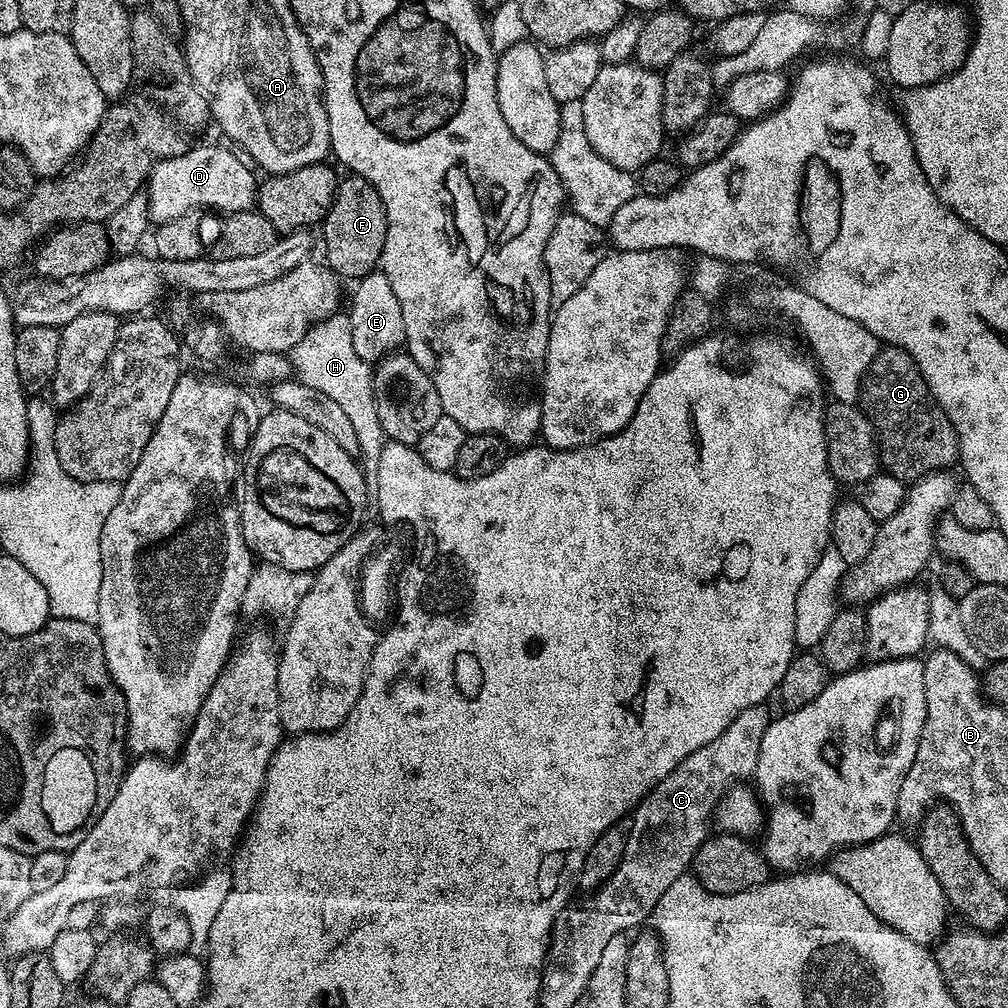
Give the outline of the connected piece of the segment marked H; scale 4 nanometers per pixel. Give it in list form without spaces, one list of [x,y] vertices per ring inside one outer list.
[[[339,312],[313,324],[292,348],[290,359],[299,382],[321,390],[345,411],[354,425],[363,469],[375,471],[386,437],[377,414],[372,368],[367,361],[358,358],[347,313]]]

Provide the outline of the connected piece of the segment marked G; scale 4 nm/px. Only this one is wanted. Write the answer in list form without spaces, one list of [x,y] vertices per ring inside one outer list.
[[[881,350],[868,367],[868,374],[864,384],[860,387],[859,403],[862,411],[872,422],[873,428],[882,437],[880,448],[880,463],[883,471],[891,479],[905,482],[915,482],[923,476],[930,476],[934,472],[951,469],[951,464],[957,463],[960,455],[960,443],[956,441],[956,431],[950,418],[938,406],[936,399],[930,394],[914,358],[908,352],[899,350]]]

